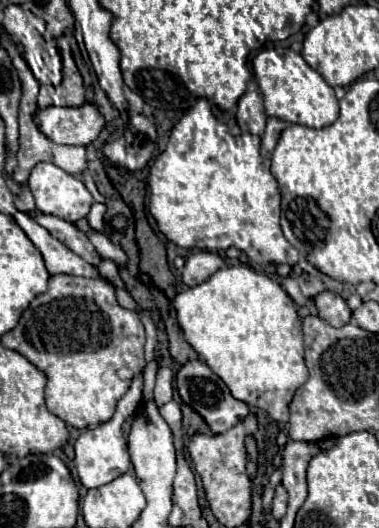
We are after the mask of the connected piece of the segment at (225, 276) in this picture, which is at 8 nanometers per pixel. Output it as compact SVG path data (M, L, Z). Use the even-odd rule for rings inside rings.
M245 264L225 267L202 285L178 293L172 301L178 323L184 331L186 341L196 349L204 363L226 383L232 397L266 411L277 423L289 420L289 407L296 389L306 381L308 369L304 365L304 343L302 343L302 321L296 313L290 295L270 277Z

